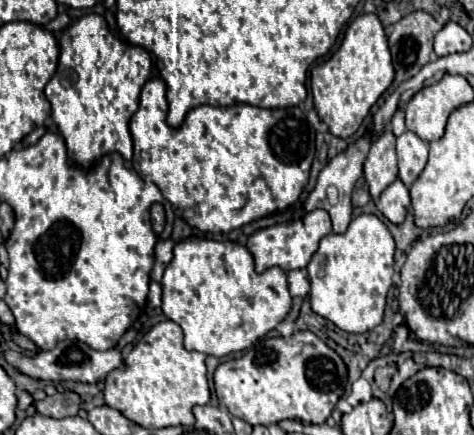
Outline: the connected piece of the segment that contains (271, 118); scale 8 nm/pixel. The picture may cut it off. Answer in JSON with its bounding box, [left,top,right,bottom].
[129,78,315,234]

